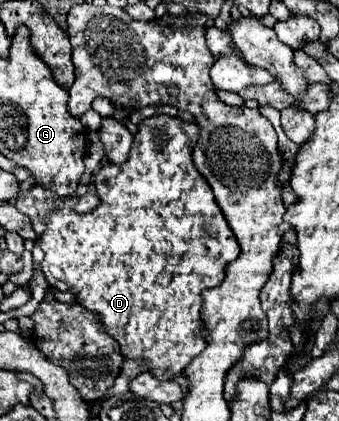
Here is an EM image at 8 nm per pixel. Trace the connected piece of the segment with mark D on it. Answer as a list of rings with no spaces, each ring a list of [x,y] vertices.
[[[148,118],[138,124],[128,162],[106,162],[94,174],[94,186],[100,196],[98,208],[86,214],[56,210],[50,214],[40,246],[44,250],[42,272],[50,286],[70,290],[84,308],[96,312],[108,334],[120,340],[122,354],[132,360],[144,360],[150,372],[160,380],[178,376],[184,366],[206,348],[206,330],[202,320],[202,290],[218,286],[224,270],[240,254],[232,234],[206,178],[192,162],[192,150],[200,138],[200,126],[164,118]]]

